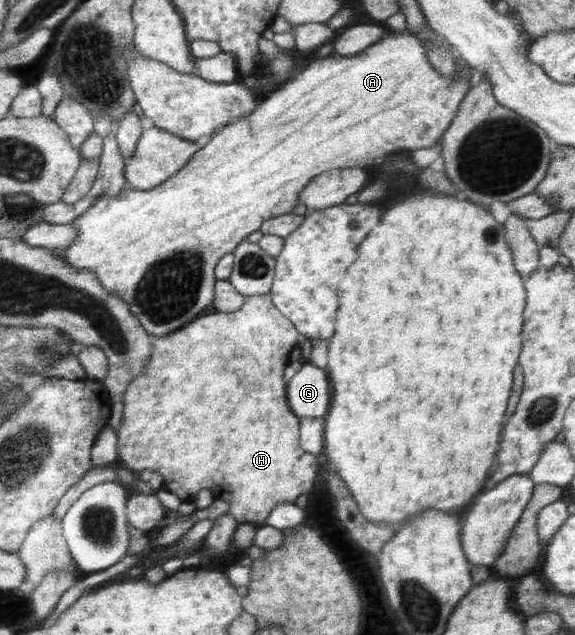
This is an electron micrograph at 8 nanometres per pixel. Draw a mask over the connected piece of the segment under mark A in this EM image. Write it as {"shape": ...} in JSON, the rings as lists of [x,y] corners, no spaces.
{"shape":[[[387,31],[377,42],[351,56],[341,56],[333,53],[326,57],[311,59],[297,75],[293,75],[287,82],[277,86],[267,96],[260,99],[256,109],[248,116],[232,121],[220,131],[214,132],[211,140],[189,160],[185,167],[177,174],[170,176],[165,183],[149,190],[127,189],[121,191],[118,197],[111,195],[100,196],[82,215],[74,218],[70,224],[74,224],[78,230],[76,239],[65,248],[59,248],[62,256],[75,266],[75,269],[89,269],[98,274],[99,281],[106,286],[115,296],[123,298],[130,304],[130,309],[135,317],[138,317],[146,332],[155,337],[165,337],[181,329],[181,326],[189,324],[197,318],[199,312],[203,312],[213,300],[216,299],[216,286],[218,278],[216,268],[223,258],[236,250],[239,243],[246,239],[251,232],[259,230],[266,220],[275,218],[282,213],[291,213],[298,205],[300,192],[309,184],[309,181],[321,174],[335,168],[351,168],[352,166],[363,167],[376,161],[385,159],[387,154],[399,150],[417,150],[431,148],[446,128],[451,124],[457,114],[459,105],[469,90],[471,77],[466,70],[456,70],[452,75],[440,75],[428,59],[426,44],[418,39],[417,35],[404,31]]]}

